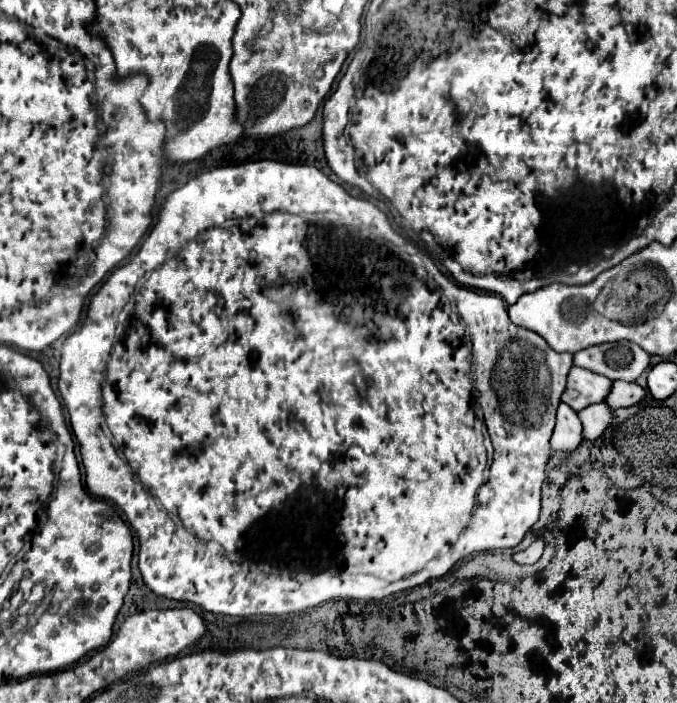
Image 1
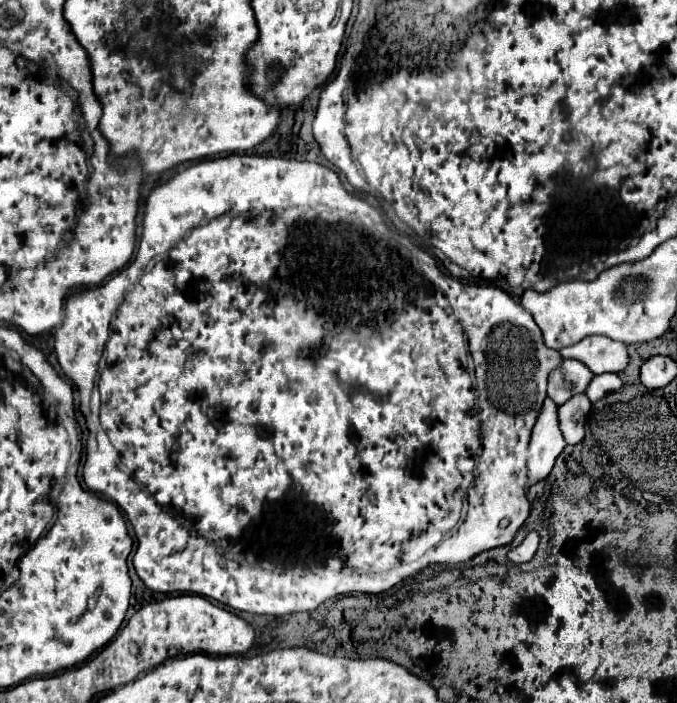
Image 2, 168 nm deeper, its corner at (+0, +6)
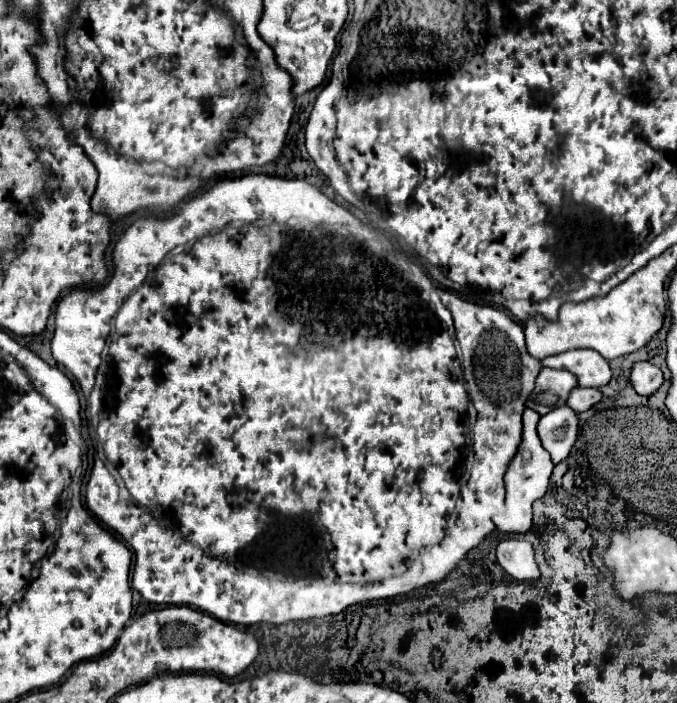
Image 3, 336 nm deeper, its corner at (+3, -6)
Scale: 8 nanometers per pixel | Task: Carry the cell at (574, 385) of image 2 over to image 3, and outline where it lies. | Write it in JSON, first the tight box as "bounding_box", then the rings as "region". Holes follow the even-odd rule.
{"bounding_box":[526,368,578,416],"region":[[[544,368],[536,378],[536,388],[532,392],[532,398],[528,398],[526,406],[536,410],[540,416],[544,416],[554,408],[560,408],[568,400],[572,388],[576,386],[578,380],[574,374],[566,370]]]}

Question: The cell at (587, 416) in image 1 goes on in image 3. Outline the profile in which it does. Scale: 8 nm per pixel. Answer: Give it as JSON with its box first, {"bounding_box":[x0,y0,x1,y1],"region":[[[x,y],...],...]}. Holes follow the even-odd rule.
{"bounding_box":[538,406,578,464],"region":[[[568,406],[554,408],[552,412],[540,418],[538,436],[542,440],[542,446],[550,452],[554,464],[562,462],[570,454],[576,442],[576,430],[578,430],[578,416]]]}

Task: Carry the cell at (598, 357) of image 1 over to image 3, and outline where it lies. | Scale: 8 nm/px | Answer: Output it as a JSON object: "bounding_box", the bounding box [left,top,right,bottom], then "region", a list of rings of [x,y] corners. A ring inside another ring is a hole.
{"bounding_box":[542,350,612,388],"region":[[[568,350],[564,354],[548,356],[542,360],[546,368],[562,368],[578,378],[580,386],[600,388],[612,380],[612,368],[596,350]]]}

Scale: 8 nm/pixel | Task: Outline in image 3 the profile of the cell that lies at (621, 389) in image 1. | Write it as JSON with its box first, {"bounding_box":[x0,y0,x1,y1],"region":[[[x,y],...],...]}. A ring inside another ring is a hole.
{"bounding_box":[568,388,602,412],"region":[[[574,388],[572,396],[568,398],[568,406],[574,412],[584,412],[590,406],[598,404],[600,400],[602,400],[602,392],[596,390],[596,388]]]}

